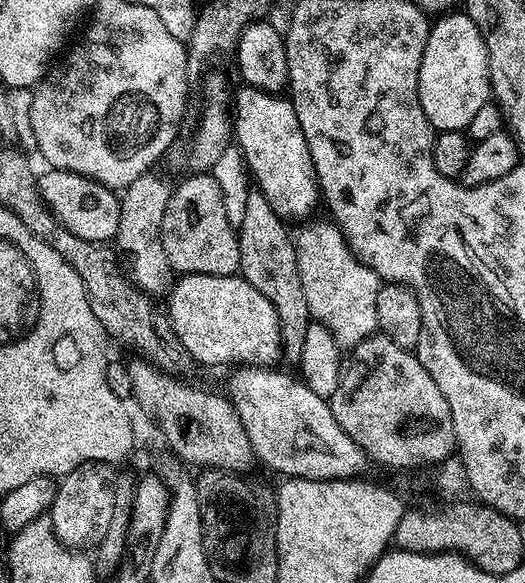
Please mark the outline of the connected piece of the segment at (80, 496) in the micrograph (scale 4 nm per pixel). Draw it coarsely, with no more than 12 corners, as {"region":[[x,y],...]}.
{"region":[[109,464],[59,480],[50,514],[67,547],[95,548],[118,510]]}

